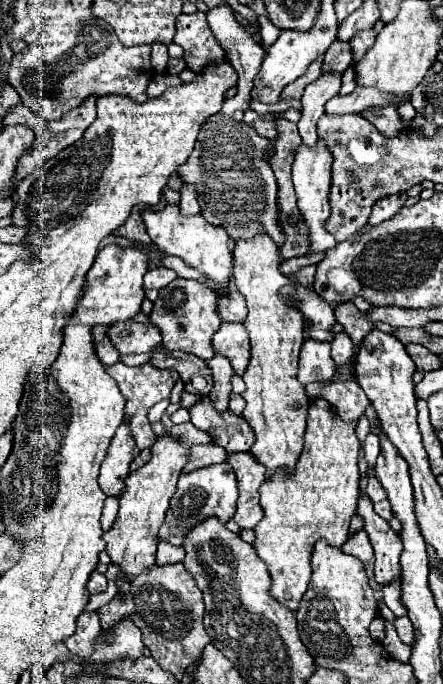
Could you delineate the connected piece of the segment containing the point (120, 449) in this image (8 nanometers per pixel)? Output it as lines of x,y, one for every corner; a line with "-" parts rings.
122,421
122,427
118,427
108,457
104,459
102,467
100,467
100,487
106,495
112,497
120,497
124,491
124,479
130,473
130,463
134,457
138,457
138,447
136,441
132,437
132,431
128,427
128,421

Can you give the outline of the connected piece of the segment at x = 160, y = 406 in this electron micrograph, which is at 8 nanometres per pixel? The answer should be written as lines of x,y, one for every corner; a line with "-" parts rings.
166,398
155,404
151,409
149,409
148,420
150,421
150,423
160,421
163,413
166,411
169,404
170,400
169,398

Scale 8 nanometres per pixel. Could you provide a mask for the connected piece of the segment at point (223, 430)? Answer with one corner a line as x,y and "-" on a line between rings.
206,395
188,411
194,427
214,435
214,443
222,445
228,453
250,451
254,443
254,433
250,431
242,415
234,415
230,409
216,411
214,403

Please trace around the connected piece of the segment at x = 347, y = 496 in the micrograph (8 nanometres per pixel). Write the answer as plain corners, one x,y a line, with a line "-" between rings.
310,399
308,407
308,427
304,435
304,449
298,457
296,469
292,473
278,471
272,475
270,481
266,481
260,487
260,505
264,509
264,519
256,525
256,541
254,549
258,551
258,557
268,565
268,571
272,575
272,589
270,593
288,609
296,611
308,581
310,581
310,555
312,547
318,539
326,539
330,545
342,547
348,541
348,529
350,521
356,515
358,499
360,499
360,469
358,469
358,453
360,453
360,441
356,437
356,423
342,421
334,411
332,405
322,399

